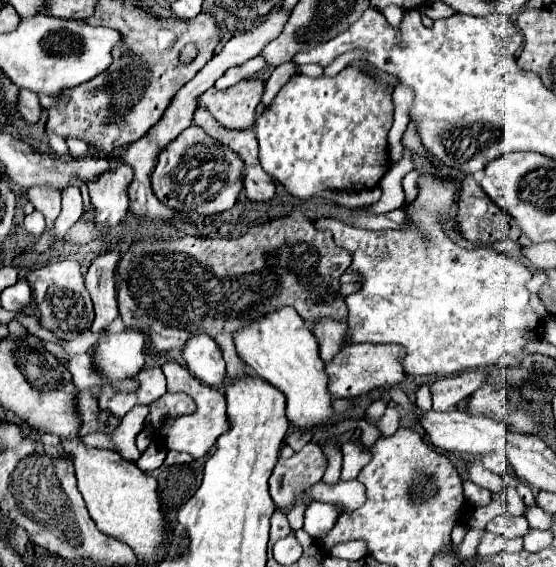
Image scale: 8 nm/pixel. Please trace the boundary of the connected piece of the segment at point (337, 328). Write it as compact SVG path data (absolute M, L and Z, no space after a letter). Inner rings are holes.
M324 318L324 322L316 322L312 332L318 338L320 358L324 362L330 362L346 342L346 322L336 322L334 318Z

